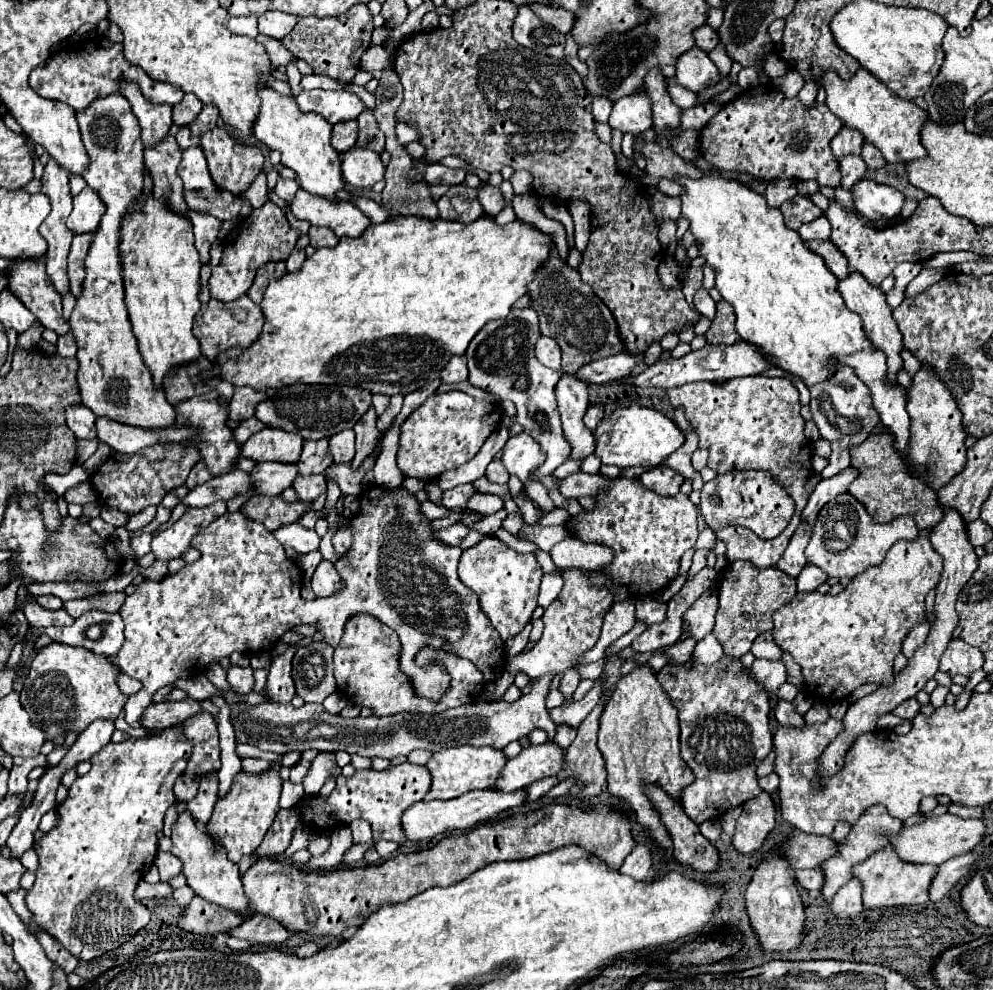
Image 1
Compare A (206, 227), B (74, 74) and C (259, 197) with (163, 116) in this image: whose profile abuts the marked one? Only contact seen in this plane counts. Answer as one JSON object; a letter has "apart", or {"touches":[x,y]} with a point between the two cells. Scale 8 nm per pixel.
{"A":"apart","B":{"touches":[141,91]},"C":"apart"}

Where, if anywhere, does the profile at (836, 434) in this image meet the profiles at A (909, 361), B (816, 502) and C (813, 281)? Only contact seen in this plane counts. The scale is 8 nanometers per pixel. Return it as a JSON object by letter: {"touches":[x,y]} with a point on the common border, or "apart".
{"A":"apart","B":{"touches":[836,474]},"C":{"touches":[859,379]}}

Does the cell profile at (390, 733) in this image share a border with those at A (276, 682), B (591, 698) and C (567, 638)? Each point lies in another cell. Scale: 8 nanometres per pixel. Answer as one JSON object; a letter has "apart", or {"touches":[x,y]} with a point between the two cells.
{"A":{"touches":[278,702]},"B":{"touches":[551,718]},"C":{"touches":[543,674]}}

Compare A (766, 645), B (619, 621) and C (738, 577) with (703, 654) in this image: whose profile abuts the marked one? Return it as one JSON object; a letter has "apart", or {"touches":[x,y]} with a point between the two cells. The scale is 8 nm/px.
{"A":"apart","B":"apart","C":{"touches":[718,641]}}

